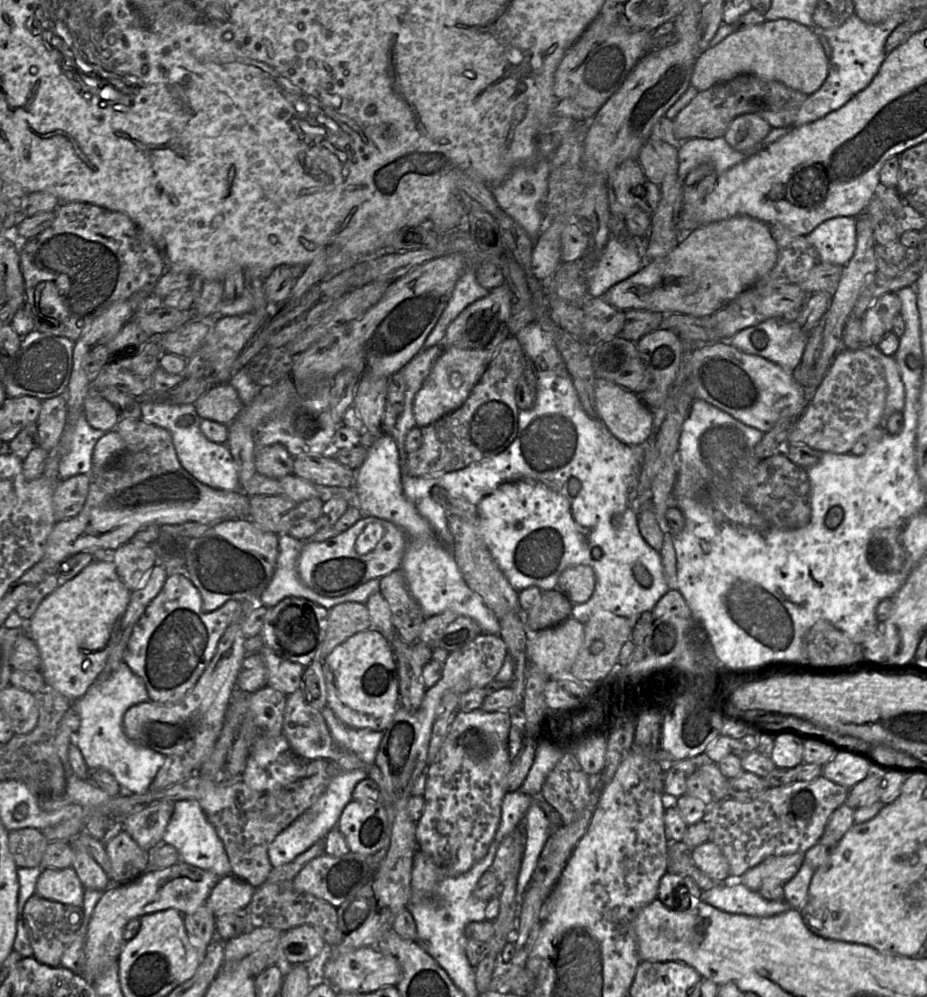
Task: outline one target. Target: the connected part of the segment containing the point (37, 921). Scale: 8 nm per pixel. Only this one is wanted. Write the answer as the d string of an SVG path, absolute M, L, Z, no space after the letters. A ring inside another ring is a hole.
M36 894L30 897L25 903L22 918L34 951L32 957L53 968L61 966L61 957L75 940L83 916L82 907L48 900Z

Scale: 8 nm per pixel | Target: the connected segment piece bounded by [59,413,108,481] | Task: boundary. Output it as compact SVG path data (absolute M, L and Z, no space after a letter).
M81 413L64 430L61 437L61 461L59 465L60 481L78 474L89 475L93 464L92 454L99 439L108 431L94 429Z

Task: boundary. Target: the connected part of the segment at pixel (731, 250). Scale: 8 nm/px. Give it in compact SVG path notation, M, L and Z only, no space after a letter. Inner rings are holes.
M739 215L725 220L708 223L693 230L690 234L683 235L679 244L668 255L656 260L646 260L645 266L640 271L630 276L629 278L615 284L601 297L613 307L621 310L635 309L661 313L681 313L695 317L709 316L727 305L729 302L733 301L741 293L751 288L758 281L764 278L774 268L777 259L778 247L772 237L769 225L752 217Z

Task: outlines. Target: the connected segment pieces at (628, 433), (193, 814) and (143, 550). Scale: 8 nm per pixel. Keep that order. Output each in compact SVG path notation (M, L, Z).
M595 377L595 402L600 419L625 444L645 444L654 433L654 414L633 391Z
M194 799L178 800L166 828L163 843L174 846L180 855L180 862L195 865L203 870L215 873L220 878L232 874L224 844L217 835L214 826L207 819L198 801Z
M134 542L124 544L115 550L111 561L120 579L131 592L143 584L151 570L158 564L152 545Z

